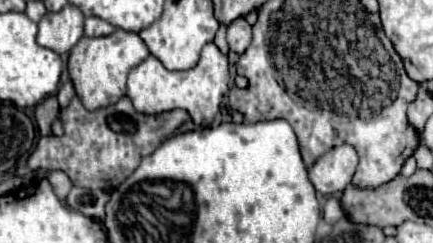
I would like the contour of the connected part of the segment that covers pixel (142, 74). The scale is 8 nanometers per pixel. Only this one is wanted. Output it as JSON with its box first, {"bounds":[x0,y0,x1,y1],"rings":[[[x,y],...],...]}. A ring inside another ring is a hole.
{"bounds":[126,43,228,127],"rings":[[[214,43],[204,45],[198,65],[188,71],[168,71],[156,57],[150,55],[146,61],[142,61],[130,71],[126,85],[126,95],[130,95],[130,101],[134,103],[136,111],[156,115],[172,109],[184,109],[198,127],[208,127],[214,121],[226,91],[228,91],[228,57],[224,57]]]}

